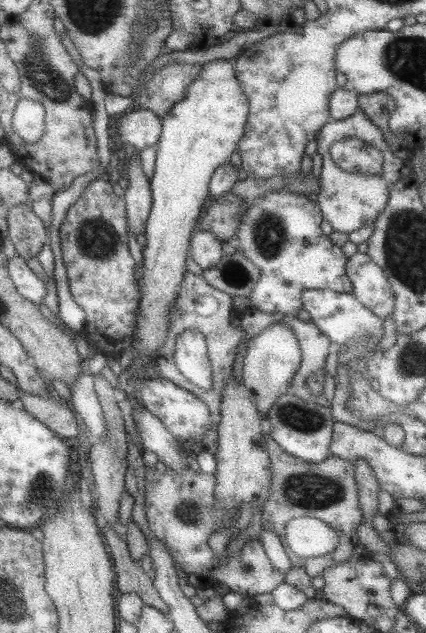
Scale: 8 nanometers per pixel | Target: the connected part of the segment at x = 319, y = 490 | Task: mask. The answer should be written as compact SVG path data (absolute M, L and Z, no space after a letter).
M264 434L264 447L270 461L271 480L270 495L262 504L261 529L273 531L279 540L283 540L287 521L308 516L322 520L335 530L340 537L340 543L332 552L316 559L294 555L288 546L282 545L291 567L304 569L310 578L321 575L330 565L350 560L354 554L354 547L358 545L356 527L364 522L358 505L355 465L332 455L320 463L299 460L298 457L288 455L270 434Z

